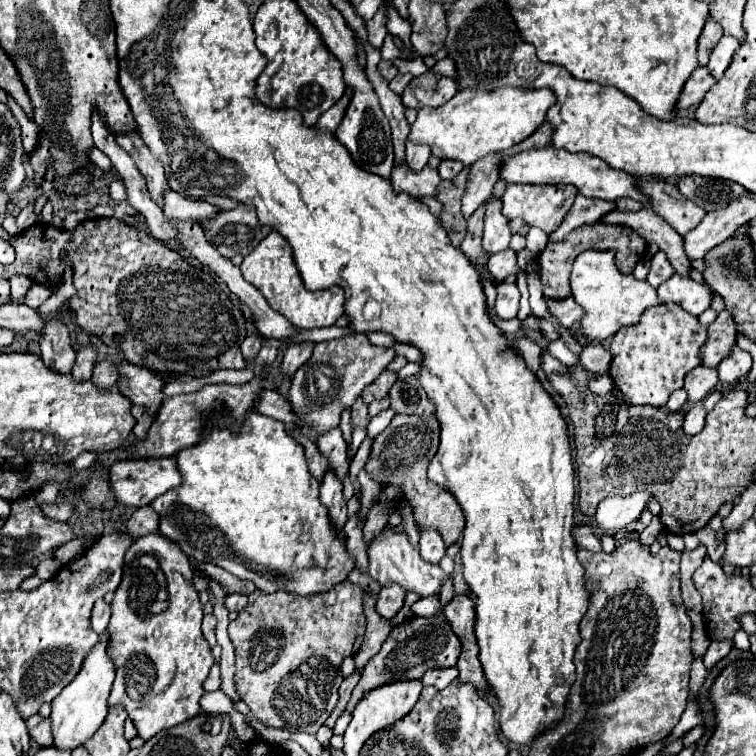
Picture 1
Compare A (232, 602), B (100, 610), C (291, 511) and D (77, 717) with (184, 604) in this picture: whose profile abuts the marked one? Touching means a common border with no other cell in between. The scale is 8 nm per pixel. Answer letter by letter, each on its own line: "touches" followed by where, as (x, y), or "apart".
A: apart
B: touches (109, 618)
C: touches (175, 543)
D: touches (113, 665)

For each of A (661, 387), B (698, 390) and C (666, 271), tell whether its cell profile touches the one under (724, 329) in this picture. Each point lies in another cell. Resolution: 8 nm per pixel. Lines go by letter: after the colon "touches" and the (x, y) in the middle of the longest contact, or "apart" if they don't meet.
A: touches (702, 345)
B: touches (708, 367)
C: apart

